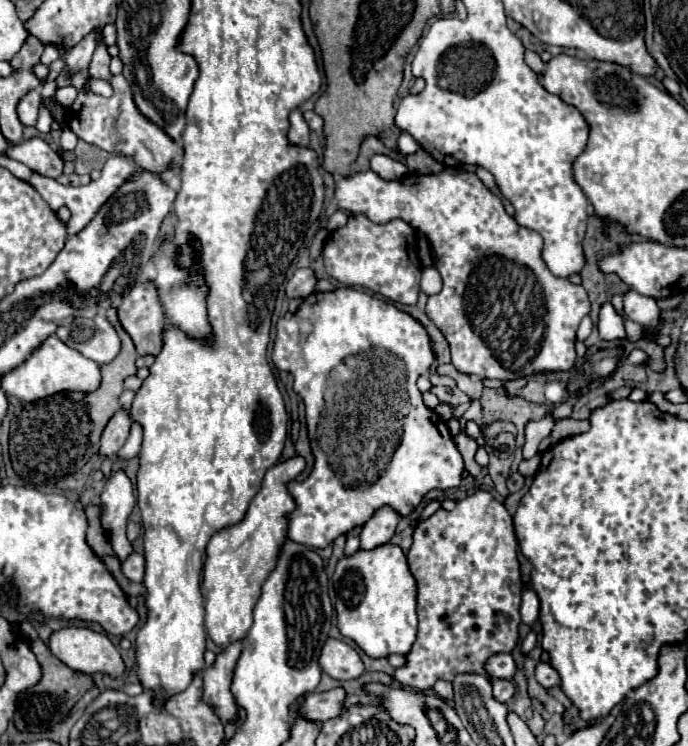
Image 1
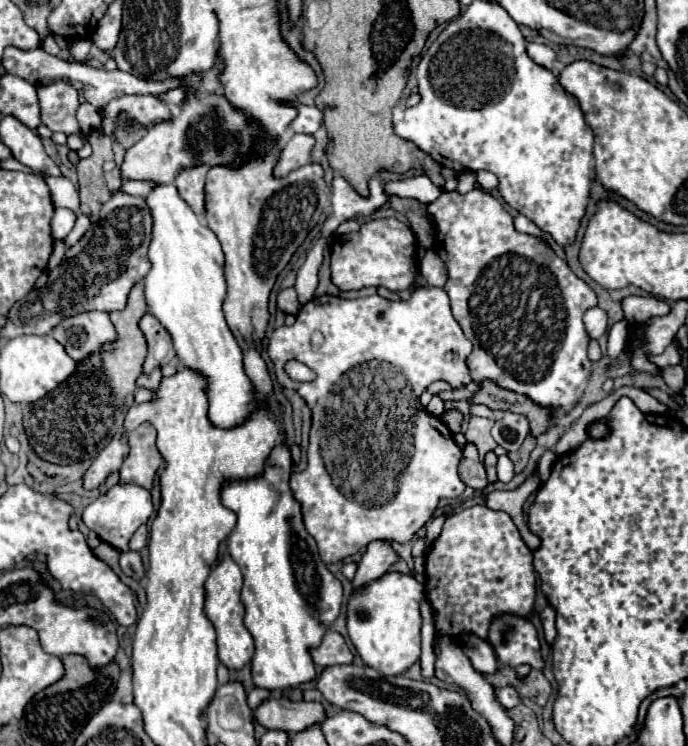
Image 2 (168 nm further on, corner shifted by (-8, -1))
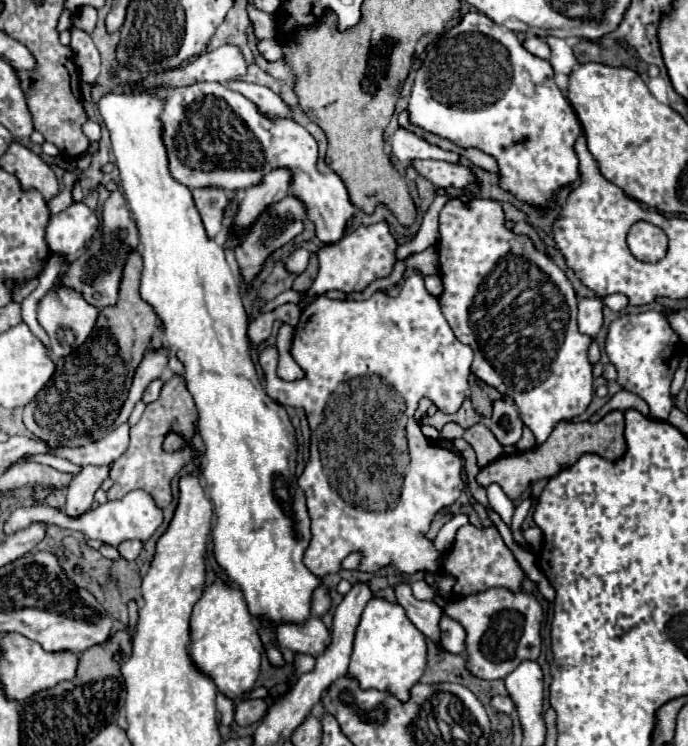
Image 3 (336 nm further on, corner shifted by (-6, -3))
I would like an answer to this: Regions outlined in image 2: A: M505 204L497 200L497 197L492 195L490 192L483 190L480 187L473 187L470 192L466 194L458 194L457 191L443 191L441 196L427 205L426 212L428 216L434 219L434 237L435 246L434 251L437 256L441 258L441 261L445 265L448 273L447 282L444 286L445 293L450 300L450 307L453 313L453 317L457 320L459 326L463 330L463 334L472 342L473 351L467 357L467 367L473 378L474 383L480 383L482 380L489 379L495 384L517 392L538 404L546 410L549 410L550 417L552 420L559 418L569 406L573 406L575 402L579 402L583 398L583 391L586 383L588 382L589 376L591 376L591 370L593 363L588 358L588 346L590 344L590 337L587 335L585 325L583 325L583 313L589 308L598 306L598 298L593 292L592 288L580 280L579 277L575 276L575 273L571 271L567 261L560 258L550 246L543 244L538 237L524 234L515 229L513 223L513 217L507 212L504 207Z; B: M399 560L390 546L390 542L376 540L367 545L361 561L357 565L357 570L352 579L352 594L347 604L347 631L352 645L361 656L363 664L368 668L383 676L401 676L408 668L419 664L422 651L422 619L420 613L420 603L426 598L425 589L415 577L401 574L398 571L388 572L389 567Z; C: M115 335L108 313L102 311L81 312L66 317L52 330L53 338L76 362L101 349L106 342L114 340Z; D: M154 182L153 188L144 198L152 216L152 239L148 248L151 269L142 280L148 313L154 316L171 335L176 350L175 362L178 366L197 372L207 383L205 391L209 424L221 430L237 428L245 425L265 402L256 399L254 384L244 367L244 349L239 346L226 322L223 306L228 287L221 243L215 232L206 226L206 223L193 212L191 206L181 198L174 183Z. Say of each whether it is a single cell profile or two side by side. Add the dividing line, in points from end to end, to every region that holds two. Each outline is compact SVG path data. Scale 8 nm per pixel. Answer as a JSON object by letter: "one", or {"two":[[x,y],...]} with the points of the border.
{"A":"one","B":{"two":[[386,573],[362,585],[352,593]]},"C":"one","D":"one"}

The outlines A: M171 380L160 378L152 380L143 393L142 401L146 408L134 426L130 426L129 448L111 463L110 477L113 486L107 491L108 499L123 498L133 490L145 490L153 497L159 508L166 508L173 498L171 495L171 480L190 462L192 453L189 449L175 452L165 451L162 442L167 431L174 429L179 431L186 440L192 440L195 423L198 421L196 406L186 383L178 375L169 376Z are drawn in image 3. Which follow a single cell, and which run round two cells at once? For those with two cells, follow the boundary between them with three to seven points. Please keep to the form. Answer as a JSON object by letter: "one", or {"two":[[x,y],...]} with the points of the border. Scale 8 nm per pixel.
{"A":{"two":[[165,379],[160,388],[158,398],[145,404]]}}

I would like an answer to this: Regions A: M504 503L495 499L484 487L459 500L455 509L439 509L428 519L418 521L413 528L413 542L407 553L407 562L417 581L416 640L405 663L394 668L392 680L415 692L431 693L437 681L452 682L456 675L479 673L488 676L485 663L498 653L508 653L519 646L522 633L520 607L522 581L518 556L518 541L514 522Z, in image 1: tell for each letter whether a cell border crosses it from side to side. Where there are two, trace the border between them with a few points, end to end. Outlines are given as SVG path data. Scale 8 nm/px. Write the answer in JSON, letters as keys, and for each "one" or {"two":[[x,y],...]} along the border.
{"A":"one"}

